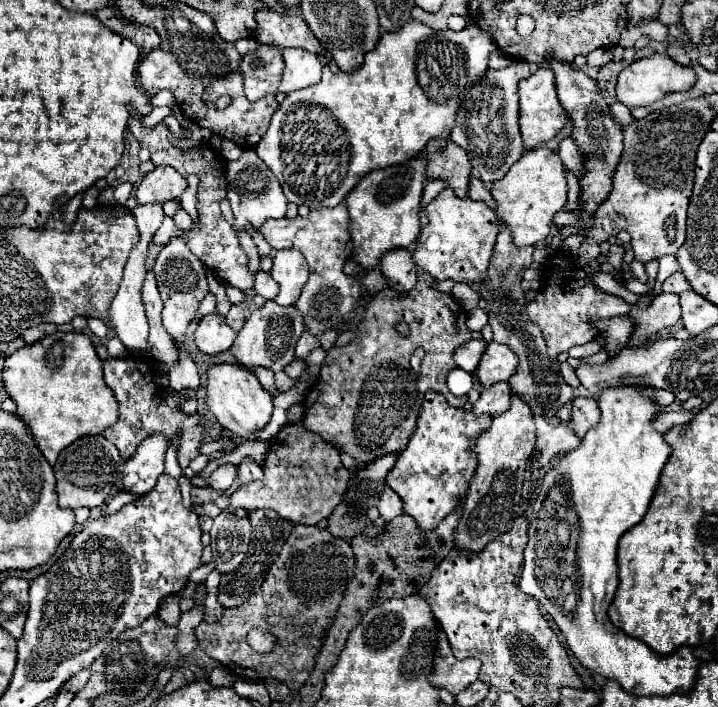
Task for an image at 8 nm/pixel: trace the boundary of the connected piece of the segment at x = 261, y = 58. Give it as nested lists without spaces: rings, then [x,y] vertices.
[[[257,43],[253,51],[243,55],[239,71],[243,75],[247,99],[257,101],[265,95],[275,95],[283,75],[281,49]]]

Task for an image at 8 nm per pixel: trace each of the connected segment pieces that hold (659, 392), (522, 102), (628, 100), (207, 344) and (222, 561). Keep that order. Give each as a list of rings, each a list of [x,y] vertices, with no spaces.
[[[646,387],[642,389],[641,392],[644,395],[655,400],[660,405],[664,405],[664,406],[669,405],[675,401],[675,396],[667,390],[658,389],[655,387]]]
[[[549,67],[537,69],[531,77],[519,83],[519,127],[521,139],[527,149],[535,149],[537,143],[553,139],[563,125],[567,123],[567,113],[563,111],[557,93],[555,93],[555,77]]]
[[[667,53],[659,55],[651,55],[645,59],[639,59],[635,63],[631,63],[629,67],[625,67],[619,77],[617,77],[617,99],[621,103],[625,103],[629,109],[633,107],[649,107],[655,101],[661,101],[665,95],[675,93],[675,91],[689,91],[695,83],[695,71],[693,67],[685,67],[679,65],[677,61],[673,61]]]
[[[209,313],[197,323],[195,343],[203,353],[215,355],[215,353],[227,351],[233,345],[235,335],[237,333],[225,323],[225,317],[217,313]]]
[[[221,511],[213,519],[211,527],[211,547],[215,567],[221,573],[233,571],[245,557],[247,545],[251,539],[251,525],[249,519],[237,519],[229,511]]]

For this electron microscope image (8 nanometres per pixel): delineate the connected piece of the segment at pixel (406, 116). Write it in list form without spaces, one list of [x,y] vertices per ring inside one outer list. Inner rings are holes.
[[[409,19],[401,31],[383,33],[377,47],[365,55],[365,61],[357,71],[331,73],[329,65],[325,65],[321,83],[287,95],[273,113],[269,129],[257,143],[255,153],[281,181],[287,201],[295,205],[305,203],[311,209],[335,207],[365,173],[403,163],[405,159],[419,155],[429,139],[447,137],[461,101],[471,91],[477,77],[483,75],[483,65],[487,67],[489,53],[495,49],[497,45],[479,27],[437,31],[421,21]]]

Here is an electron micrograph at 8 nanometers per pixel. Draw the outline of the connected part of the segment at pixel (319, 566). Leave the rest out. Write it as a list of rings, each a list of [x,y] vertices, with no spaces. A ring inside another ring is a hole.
[[[295,525],[289,539],[283,545],[283,551],[279,553],[277,561],[271,565],[261,589],[251,595],[243,605],[225,609],[223,617],[215,623],[201,621],[199,627],[195,629],[195,635],[199,639],[199,649],[203,649],[209,657],[217,659],[223,663],[233,675],[243,677],[243,679],[265,679],[265,677],[275,677],[283,681],[290,689],[299,690],[313,669],[315,663],[315,653],[319,651],[323,643],[323,633],[327,627],[331,627],[335,611],[343,599],[347,581],[355,573],[355,557],[351,551],[351,545],[343,539],[333,537],[329,531],[321,531],[317,527],[307,527],[307,525]],[[257,627],[263,631],[269,631],[277,639],[277,647],[269,655],[257,655],[247,643],[247,633]]]

